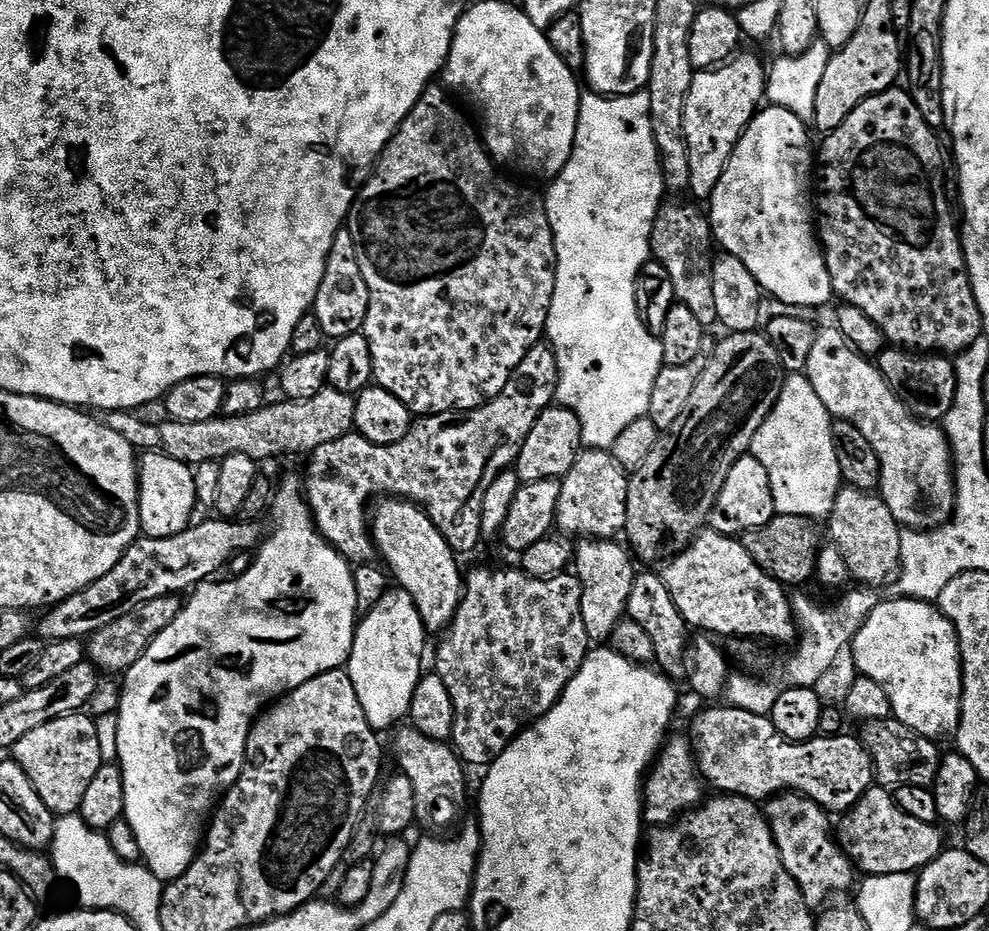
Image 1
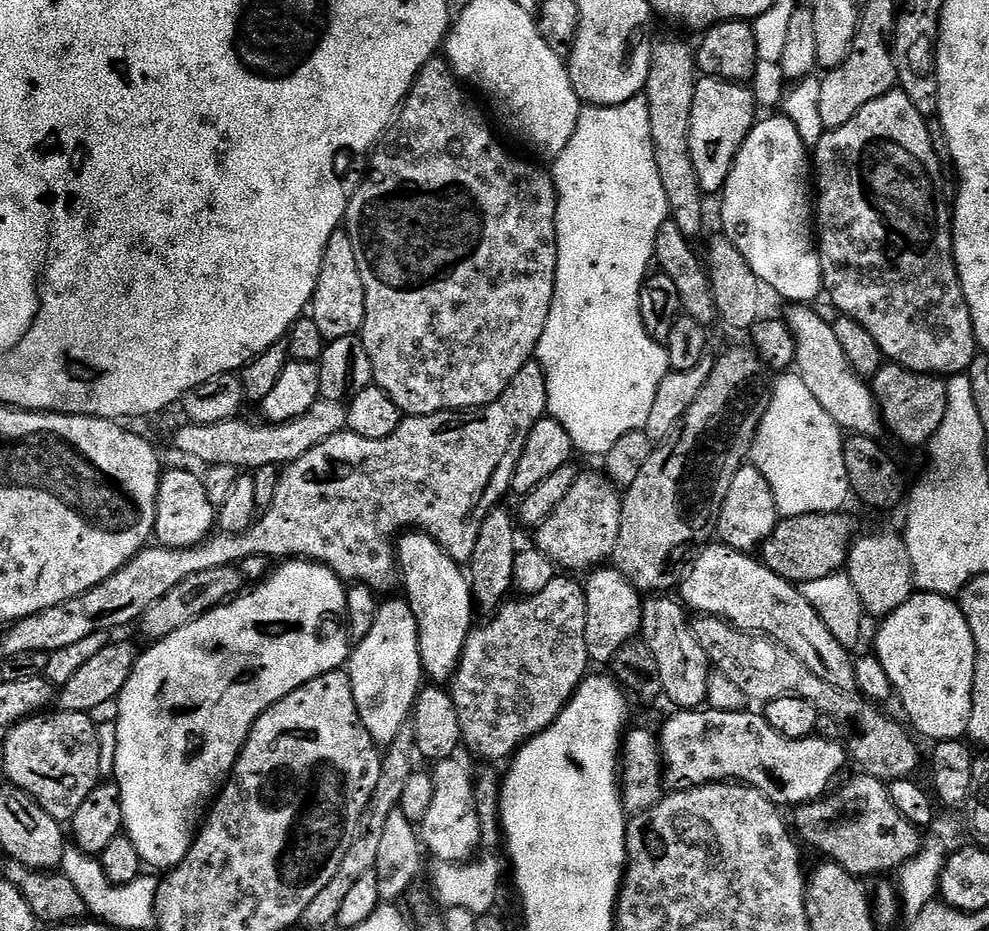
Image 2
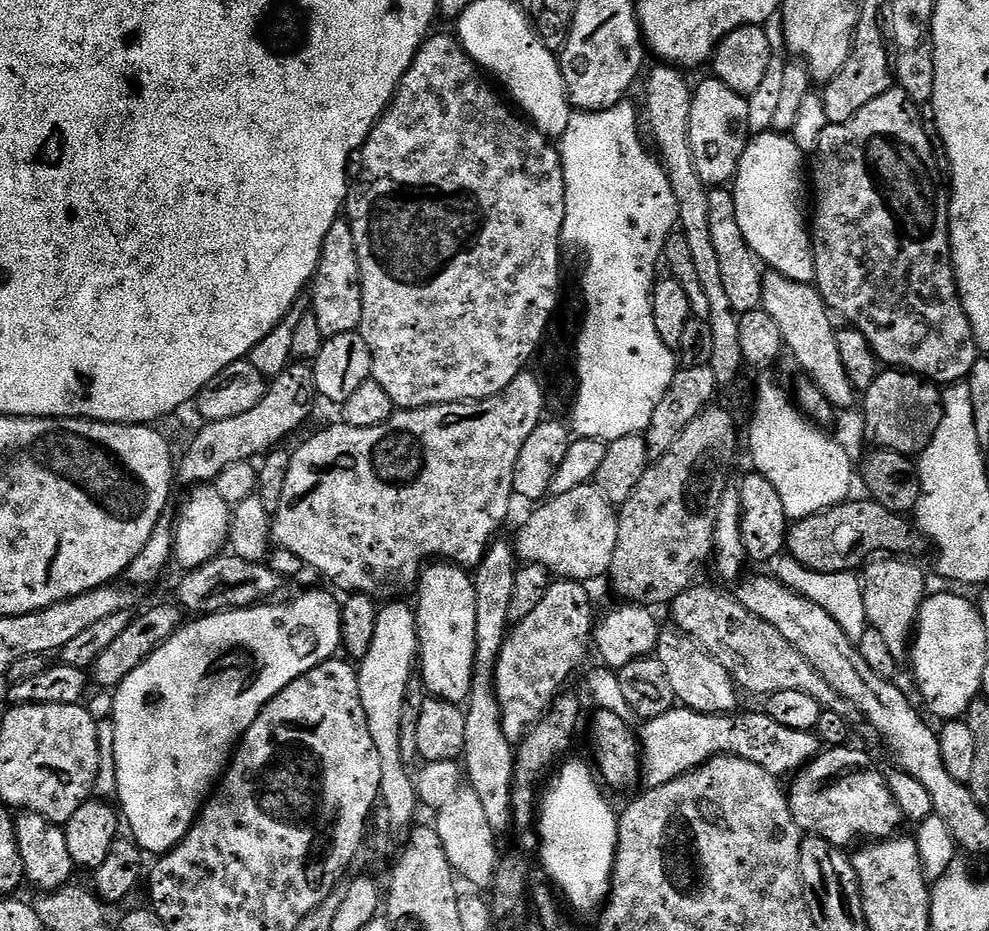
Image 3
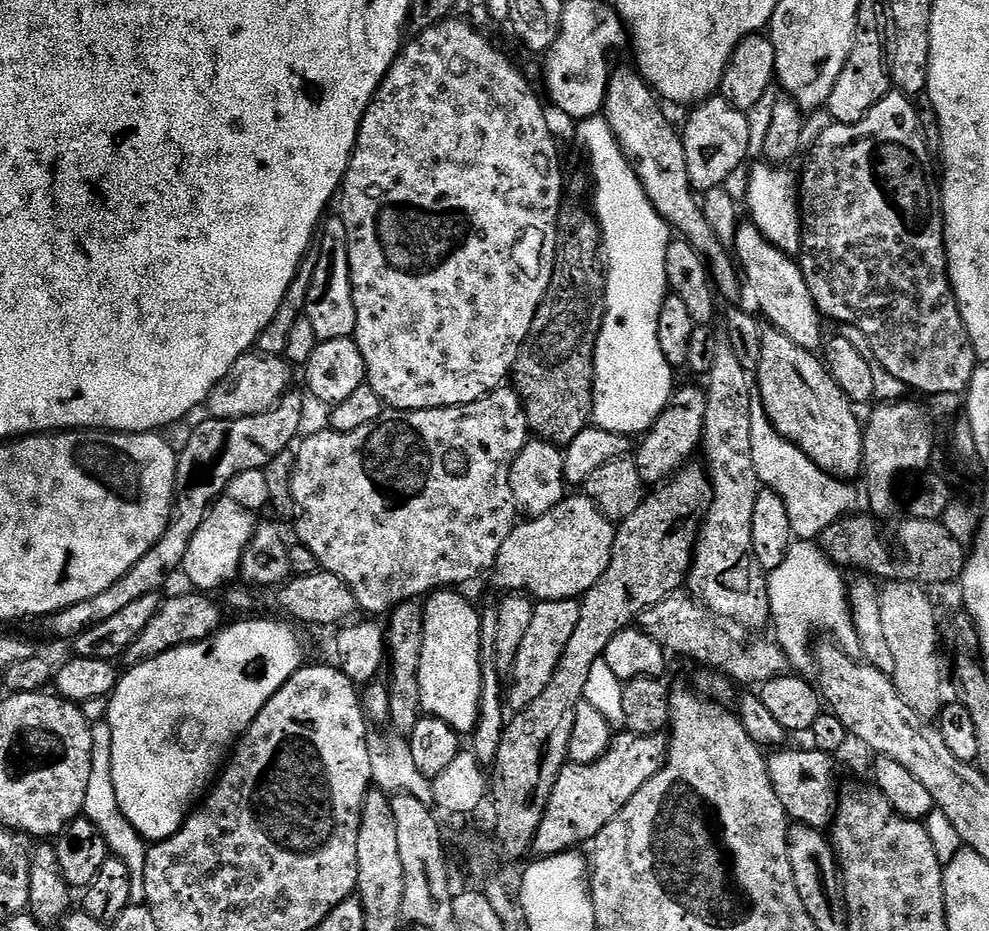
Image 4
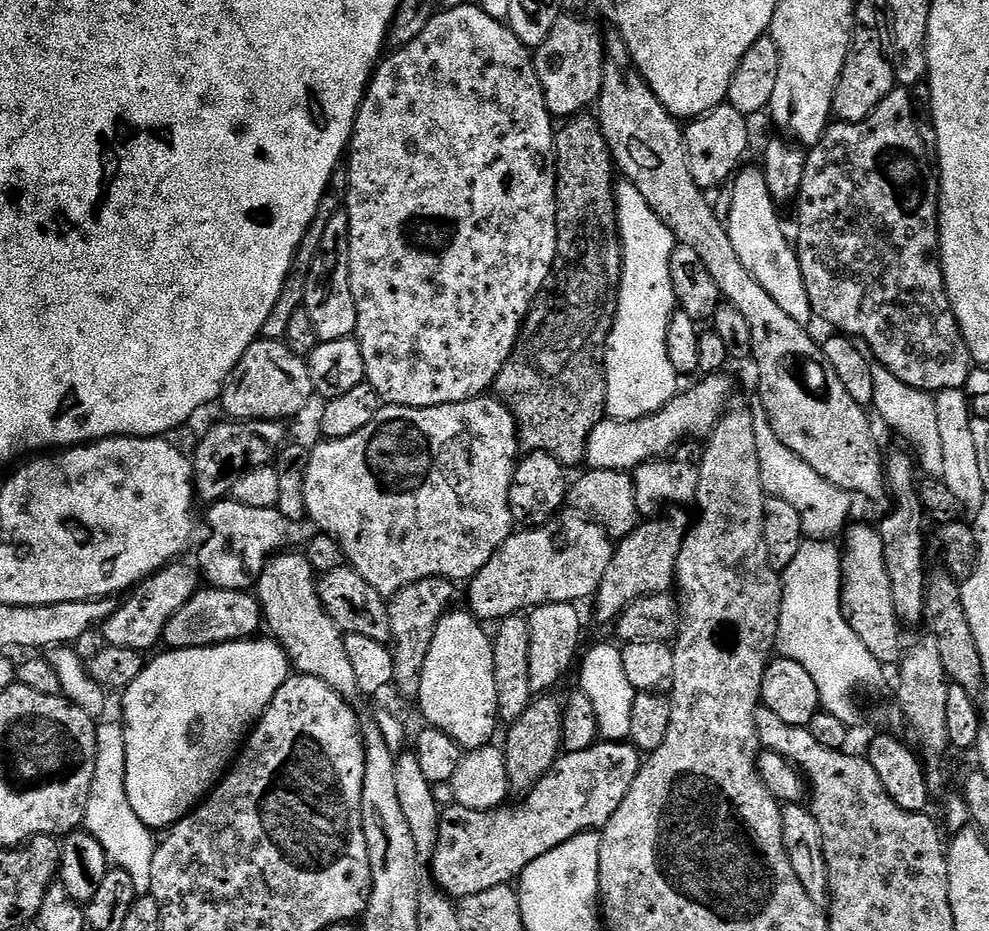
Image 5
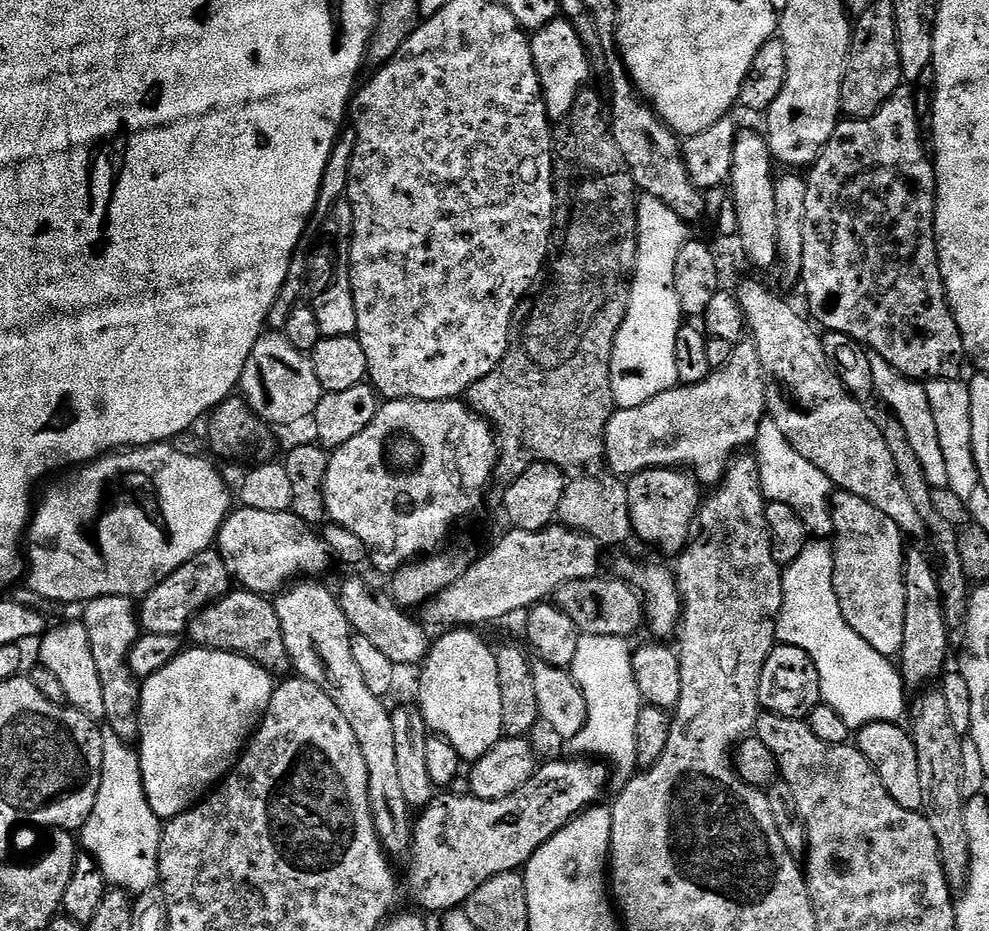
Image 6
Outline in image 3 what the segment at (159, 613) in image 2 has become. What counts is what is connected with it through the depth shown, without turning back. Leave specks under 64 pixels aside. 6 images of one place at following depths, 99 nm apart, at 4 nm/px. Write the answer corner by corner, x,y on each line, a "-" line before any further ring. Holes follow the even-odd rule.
231,554
215,556
185,576
188,577
176,588
174,600
185,613
193,612
191,615
196,618
232,612
236,608
253,608
255,604
271,601
282,584
282,577
271,572
267,563
246,562

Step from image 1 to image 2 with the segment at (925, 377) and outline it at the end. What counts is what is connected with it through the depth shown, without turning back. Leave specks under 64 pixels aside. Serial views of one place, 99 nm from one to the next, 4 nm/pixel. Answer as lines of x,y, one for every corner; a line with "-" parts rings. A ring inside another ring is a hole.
885,362
876,376
871,377
872,395
880,408
883,427
892,431
896,440
901,440
908,448
927,445
938,430
942,418
946,418
947,383
939,376
928,376
925,372
915,372
901,364

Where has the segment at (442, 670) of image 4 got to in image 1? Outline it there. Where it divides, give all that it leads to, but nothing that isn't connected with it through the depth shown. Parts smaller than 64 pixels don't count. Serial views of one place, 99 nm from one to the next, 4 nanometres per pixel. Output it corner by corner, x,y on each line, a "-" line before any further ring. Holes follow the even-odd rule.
384,498
371,513
370,531
377,553
382,560
384,556
383,563
391,579
395,583
397,580
402,591
410,594
425,629
429,633
443,633
460,605
462,571
456,565
457,553
453,552
446,538
442,538
438,526
434,526
420,505
403,498

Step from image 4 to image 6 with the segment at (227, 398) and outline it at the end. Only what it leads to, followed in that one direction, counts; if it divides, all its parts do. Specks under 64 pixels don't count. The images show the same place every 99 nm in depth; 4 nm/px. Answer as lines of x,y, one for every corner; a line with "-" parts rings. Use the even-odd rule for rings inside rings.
268,330
254,342
250,358
242,370
238,385
239,395
250,406
252,413
269,426
296,424
299,420
315,417
316,407
325,390
314,374
311,359
305,353
294,350
283,331

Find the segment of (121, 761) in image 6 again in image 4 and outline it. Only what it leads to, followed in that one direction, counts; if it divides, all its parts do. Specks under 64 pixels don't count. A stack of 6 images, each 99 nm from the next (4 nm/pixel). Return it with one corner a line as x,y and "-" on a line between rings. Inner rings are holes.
106,722
92,724
92,761
90,762
90,782
86,786
86,802
83,815
88,817
98,830
102,830
102,838
106,838
106,846
109,853
117,856
126,866
130,866
132,875
132,903
144,904
146,901
146,882
144,871
146,870
146,858
149,845
143,836
130,826
126,814
118,806
118,794
114,790
114,766
112,765
112,727

